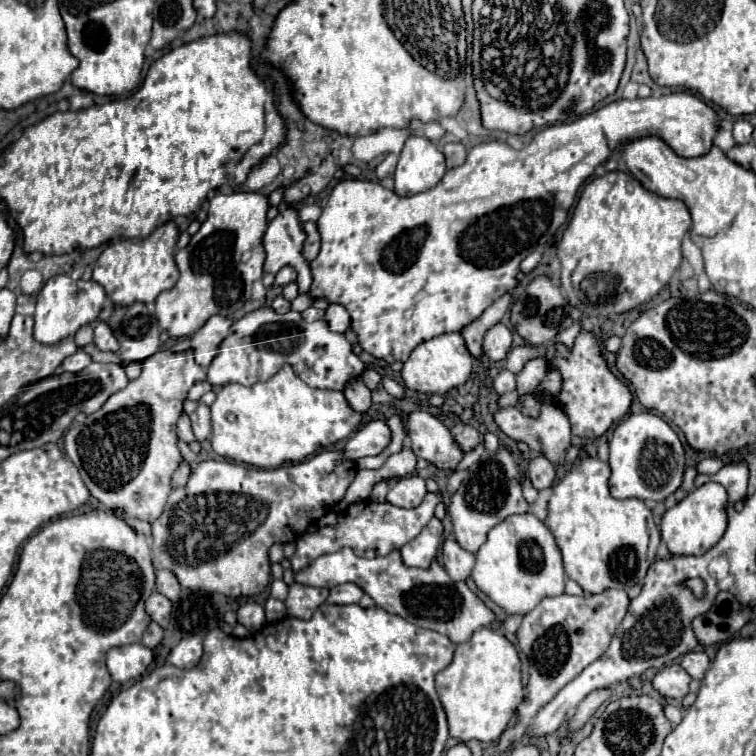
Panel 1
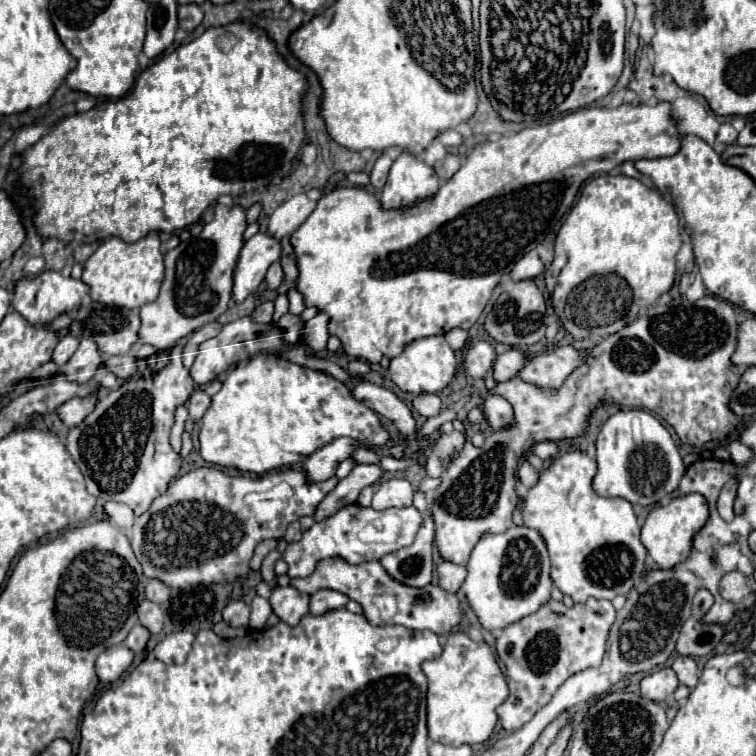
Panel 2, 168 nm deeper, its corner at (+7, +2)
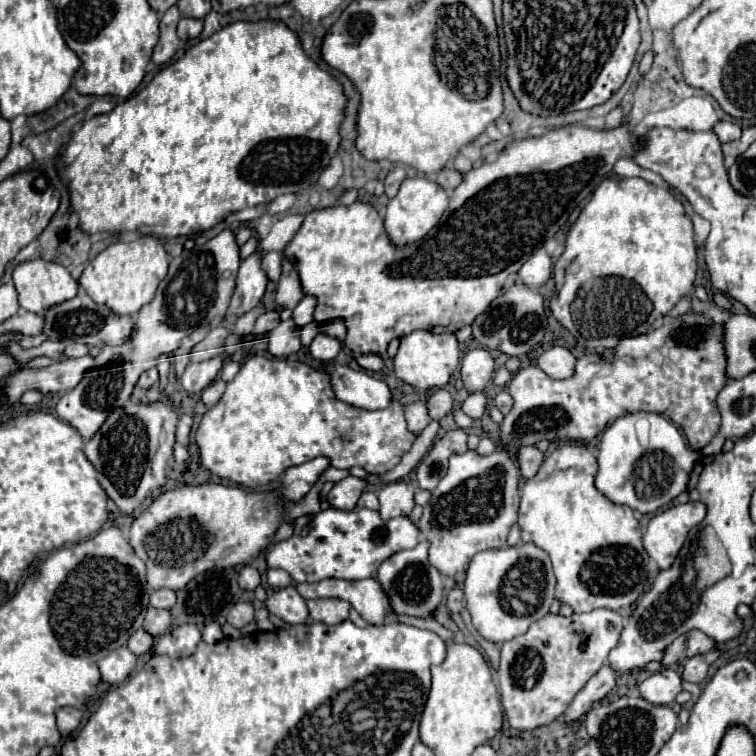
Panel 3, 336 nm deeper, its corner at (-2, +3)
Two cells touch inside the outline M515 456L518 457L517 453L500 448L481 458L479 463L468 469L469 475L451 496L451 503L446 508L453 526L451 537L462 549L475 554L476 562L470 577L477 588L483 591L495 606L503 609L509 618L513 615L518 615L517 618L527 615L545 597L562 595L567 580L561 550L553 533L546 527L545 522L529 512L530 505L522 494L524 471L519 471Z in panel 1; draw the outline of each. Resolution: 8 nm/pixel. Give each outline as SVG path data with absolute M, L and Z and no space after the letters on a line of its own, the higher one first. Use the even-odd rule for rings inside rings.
M500 448L481 458L479 463L471 466L469 475L463 479L461 487L455 491L447 506L447 516L451 518L451 537L462 549L476 554L485 543L487 533L493 527L500 525L509 516L527 513L530 505L522 494L522 478L524 471L519 471L517 453Z
M530 512L509 516L500 525L490 529L485 543L481 545L475 558L475 566L470 577L473 578L477 588L483 591L495 606L503 609L509 618L512 618L513 615L518 615L517 618L521 618L530 613L545 597L554 597L564 593L567 578L561 550L545 522L537 519Z

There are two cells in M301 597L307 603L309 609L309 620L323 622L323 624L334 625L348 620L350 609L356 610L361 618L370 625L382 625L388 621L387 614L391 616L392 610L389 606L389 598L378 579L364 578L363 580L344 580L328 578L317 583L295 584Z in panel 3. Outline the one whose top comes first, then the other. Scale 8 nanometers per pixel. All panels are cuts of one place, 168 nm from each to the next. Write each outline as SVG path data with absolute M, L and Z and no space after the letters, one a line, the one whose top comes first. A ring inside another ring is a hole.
M328 578L317 583L295 584L301 597L307 599L336 598L348 602L352 609L370 625L382 625L391 616L389 598L378 579L364 578L363 580L344 580Z
M336 598L307 599L309 620L334 625L348 620L352 606L344 600Z

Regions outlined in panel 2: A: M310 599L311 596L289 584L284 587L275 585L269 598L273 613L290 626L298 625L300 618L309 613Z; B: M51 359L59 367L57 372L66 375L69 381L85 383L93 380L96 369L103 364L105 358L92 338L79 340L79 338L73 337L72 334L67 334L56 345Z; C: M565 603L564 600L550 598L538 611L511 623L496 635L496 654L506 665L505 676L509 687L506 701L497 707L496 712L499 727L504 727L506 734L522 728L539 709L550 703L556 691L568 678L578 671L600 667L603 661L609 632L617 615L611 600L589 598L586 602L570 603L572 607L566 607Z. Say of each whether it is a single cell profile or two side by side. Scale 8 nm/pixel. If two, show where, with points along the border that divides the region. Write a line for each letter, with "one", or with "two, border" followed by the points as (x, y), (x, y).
A: one
B: two, border (79, 340), (77, 348), (68, 361), (59, 367)
C: one

